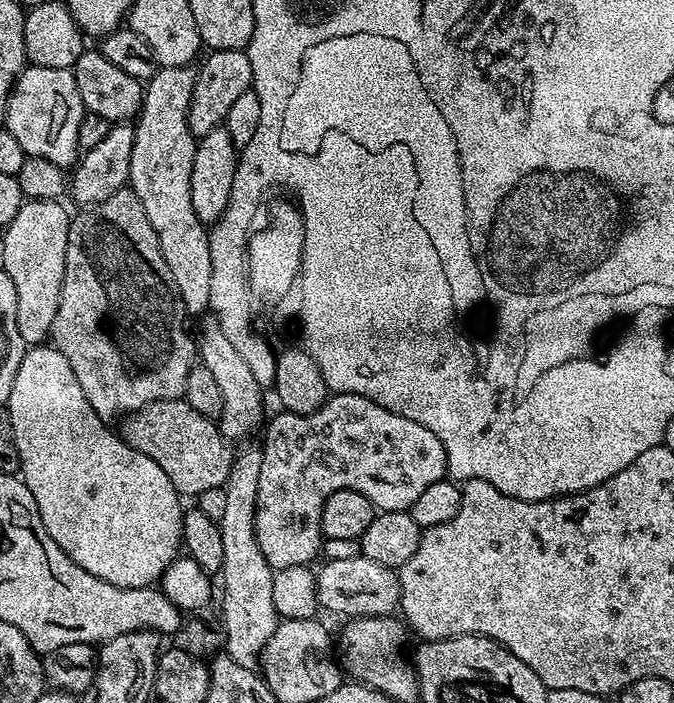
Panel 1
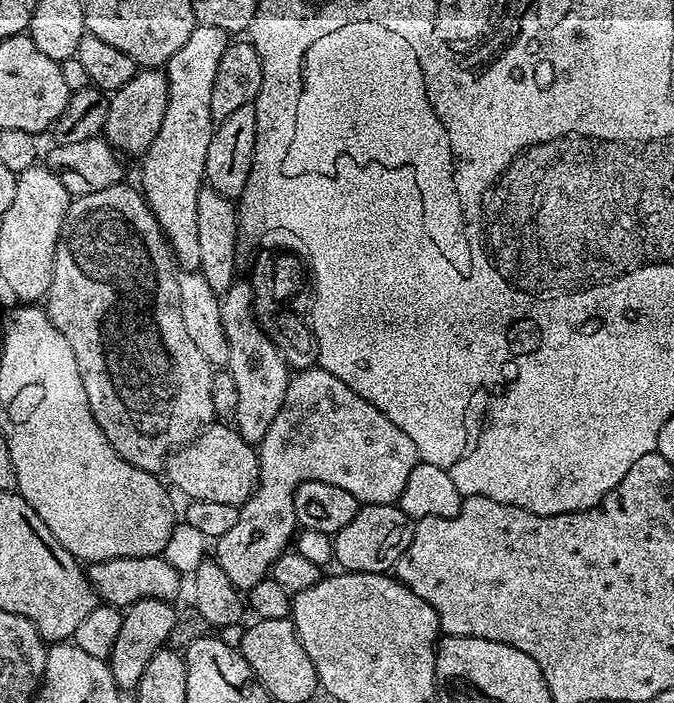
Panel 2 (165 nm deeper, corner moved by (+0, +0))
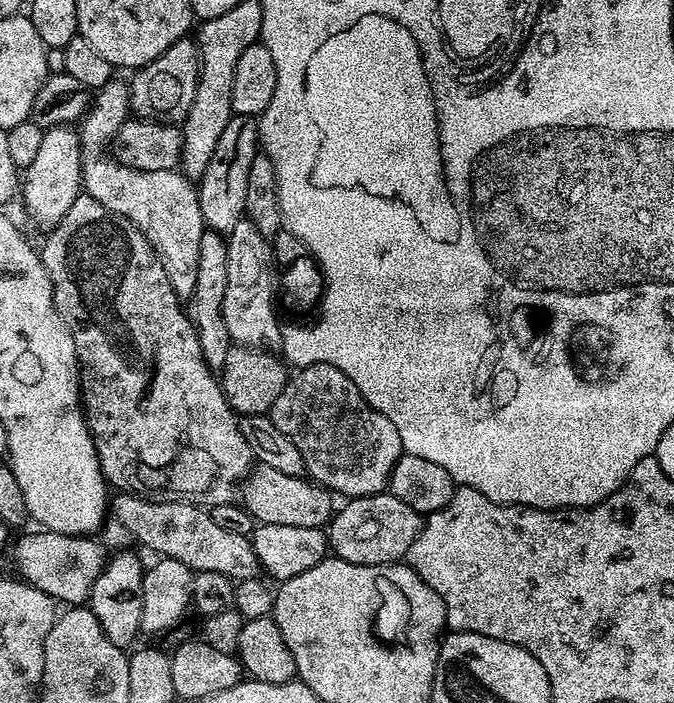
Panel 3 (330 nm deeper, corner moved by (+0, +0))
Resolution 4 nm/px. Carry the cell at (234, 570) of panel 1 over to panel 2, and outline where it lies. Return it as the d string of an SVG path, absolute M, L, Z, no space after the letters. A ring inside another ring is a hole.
M247 279L233 280L230 288L223 292L220 313L230 346L226 371L234 378L234 386L238 386L238 410L234 427L247 444L256 446L262 438L266 438L266 430L270 430L270 422L274 422L286 398L290 369L274 342L270 342L270 338L256 321L252 285Z

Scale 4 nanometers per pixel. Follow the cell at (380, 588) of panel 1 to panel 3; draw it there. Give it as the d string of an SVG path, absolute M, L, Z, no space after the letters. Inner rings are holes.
M121 491L110 500L111 515L130 530L137 545L145 544L155 555L169 560L180 560L193 573L217 572L233 582L255 580L262 569L258 554L254 554L248 536L233 534L214 526L211 511L192 502L180 500L145 500L143 496Z

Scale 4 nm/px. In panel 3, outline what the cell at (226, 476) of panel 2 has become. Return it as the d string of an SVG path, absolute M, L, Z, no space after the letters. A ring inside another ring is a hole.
M257 463L242 484L242 507L253 521L274 526L324 528L337 511L337 497L304 476L282 474L274 466Z

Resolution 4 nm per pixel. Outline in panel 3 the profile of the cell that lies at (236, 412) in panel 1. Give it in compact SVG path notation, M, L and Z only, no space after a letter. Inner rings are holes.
M113 78L95 89L90 100L88 113L79 121L78 131L82 145L82 188L106 210L125 216L150 242L150 246L158 254L162 266L166 270L166 278L170 278L170 286L174 286L176 295L186 298L194 294L194 286L198 283L198 246L202 243L202 234L206 231L202 210L200 209L200 193L197 185L179 170L134 170L130 166L120 164L115 155L104 153L104 147L111 145L116 138L116 131L129 119L128 84Z

